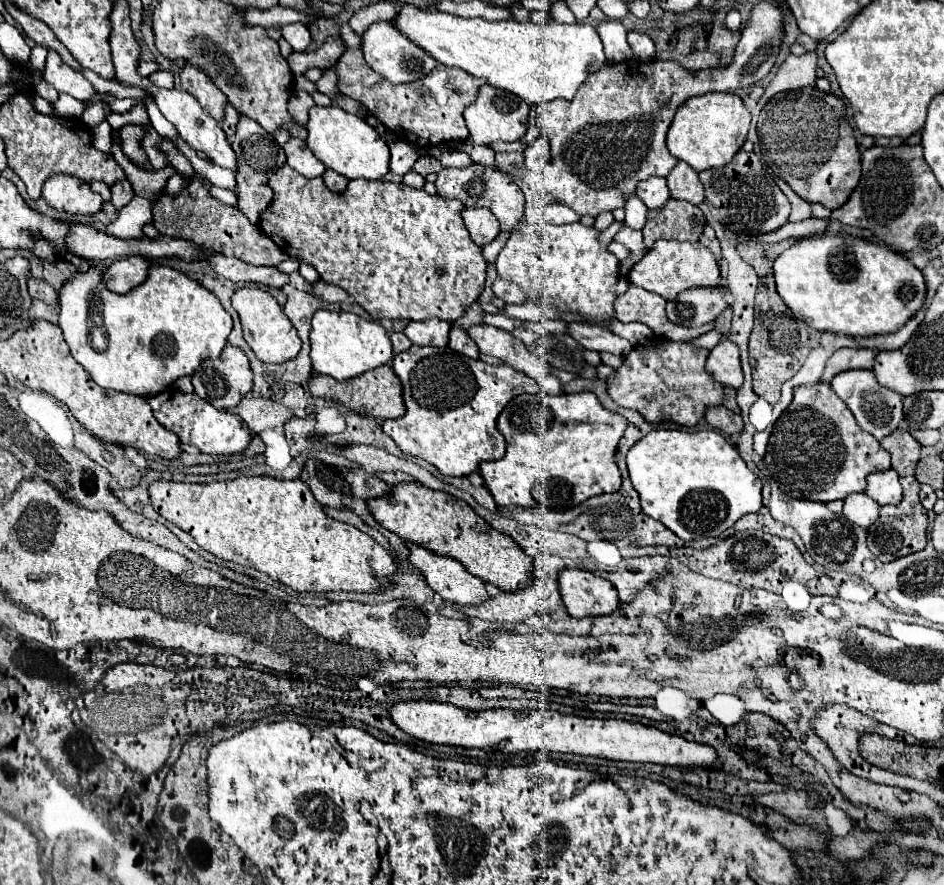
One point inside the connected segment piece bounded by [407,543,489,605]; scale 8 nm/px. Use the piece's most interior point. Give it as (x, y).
(449, 578)

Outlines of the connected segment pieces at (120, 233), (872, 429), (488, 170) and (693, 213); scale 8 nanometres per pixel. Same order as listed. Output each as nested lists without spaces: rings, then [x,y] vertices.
[[[135,195],[135,199],[119,212],[117,221],[101,225],[101,222],[96,220],[90,225],[96,230],[111,231],[111,235],[125,239],[125,237],[141,237],[143,235],[141,227],[149,221],[151,221],[151,199]]]
[[[865,369],[843,371],[843,373],[833,377],[831,387],[845,401],[845,405],[851,409],[859,427],[865,429],[867,433],[871,433],[877,441],[891,435],[901,425],[901,421],[903,421],[903,403],[901,403],[903,397],[899,393],[879,385],[873,371],[869,371],[869,369],[867,371]]]
[[[473,163],[469,167],[463,169],[443,169],[437,175],[435,181],[437,193],[445,199],[459,199],[463,201],[467,207],[487,207],[501,223],[501,231],[513,233],[513,229],[523,223],[523,193],[521,189],[513,183],[511,175],[497,169],[497,167],[485,167],[479,163]]]
[[[669,199],[663,209],[647,213],[647,223],[643,227],[643,243],[647,247],[651,247],[657,239],[695,243],[703,227],[705,217],[699,207],[687,201]]]

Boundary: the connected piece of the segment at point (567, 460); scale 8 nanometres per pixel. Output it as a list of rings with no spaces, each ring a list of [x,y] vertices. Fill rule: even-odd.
[[[577,393],[577,395],[517,395],[509,405],[501,411],[497,419],[497,429],[503,433],[507,441],[507,453],[499,461],[485,461],[479,467],[483,479],[497,505],[521,505],[535,507],[543,505],[547,509],[565,511],[573,505],[583,503],[589,497],[615,493],[621,489],[621,473],[615,463],[615,449],[619,439],[623,437],[627,427],[627,419],[607,411],[593,393]]]

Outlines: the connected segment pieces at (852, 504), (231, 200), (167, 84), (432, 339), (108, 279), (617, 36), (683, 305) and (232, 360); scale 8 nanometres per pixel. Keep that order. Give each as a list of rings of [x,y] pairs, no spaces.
[[[851,493],[851,497],[845,499],[843,515],[859,527],[869,527],[871,523],[877,521],[879,509],[881,505],[873,501],[867,493]]]
[[[211,185],[211,193],[213,193],[213,197],[217,197],[219,201],[223,201],[223,203],[227,203],[227,205],[233,205],[233,207],[237,205],[237,195],[235,195],[233,191],[229,191],[229,189]]]
[[[157,71],[157,73],[153,73],[149,79],[151,79],[155,85],[165,87],[165,89],[173,89],[173,83],[175,83],[175,77],[173,77],[171,71]]]
[[[429,319],[429,321],[421,321],[421,323],[411,321],[405,327],[405,335],[415,345],[445,347],[447,337],[449,337],[449,329],[451,329],[451,325],[447,321],[441,321],[441,319]]]
[[[139,255],[119,259],[107,267],[107,271],[103,273],[103,283],[115,293],[129,293],[133,287],[141,285],[147,279],[151,263],[151,259]]]
[[[619,21],[597,23],[597,33],[603,41],[605,55],[611,63],[623,63],[633,57],[633,51],[627,45],[627,29]]]
[[[695,287],[677,295],[675,301],[667,303],[667,319],[683,327],[701,327],[717,319],[725,309],[727,287]]]
[[[227,343],[221,357],[207,359],[207,361],[203,361],[199,365],[199,369],[193,375],[193,387],[195,387],[195,393],[201,399],[205,399],[207,403],[211,403],[211,405],[215,405],[219,409],[233,409],[235,405],[239,405],[239,401],[253,387],[253,373],[251,373],[247,355],[239,347]]]

